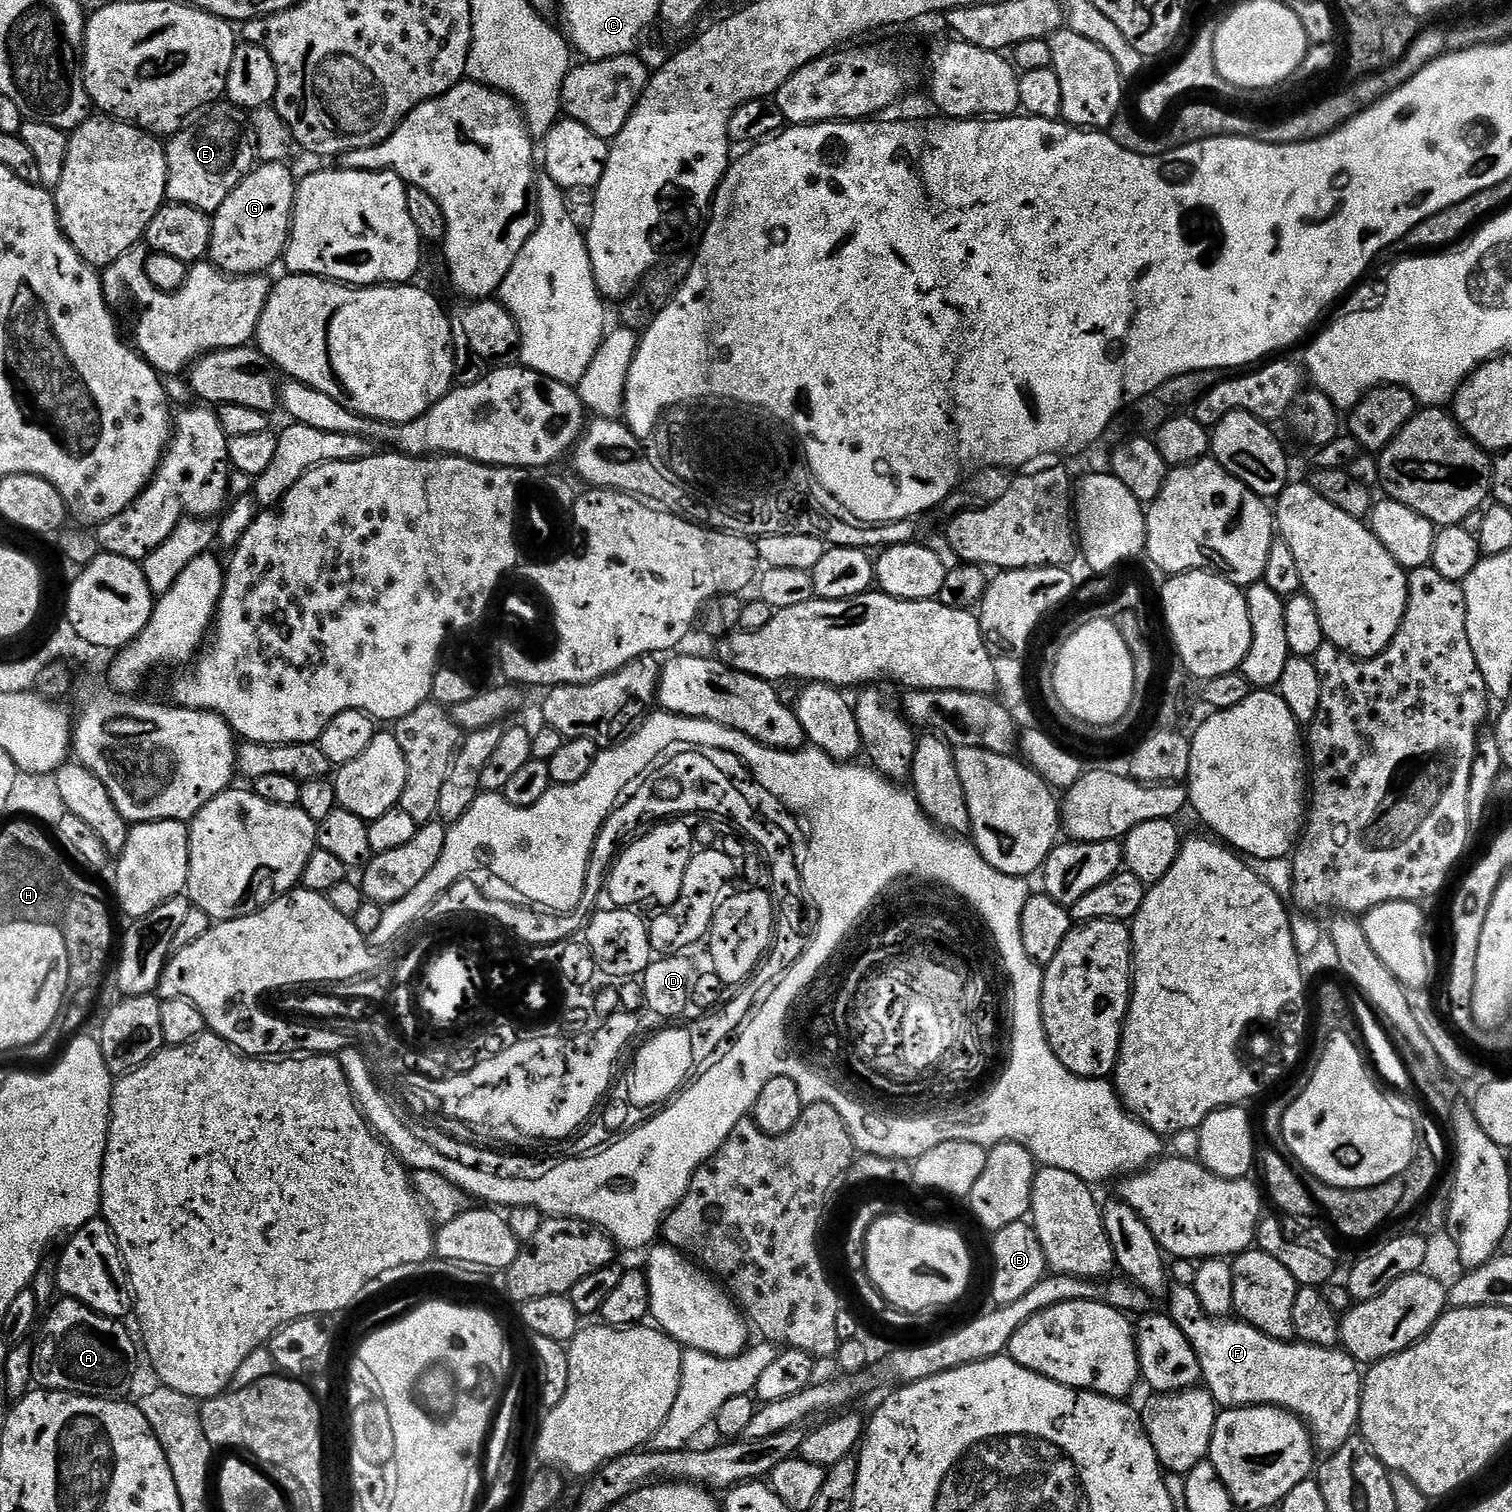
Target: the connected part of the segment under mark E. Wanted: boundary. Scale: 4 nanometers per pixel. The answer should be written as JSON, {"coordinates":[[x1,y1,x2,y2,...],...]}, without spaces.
{"coordinates":[[217,102,207,109,206,115,208,117,201,124,189,123,167,141,166,197,173,204,185,204,194,210,214,214,222,206,222,202,226,202,229,194,242,183,244,177,252,171,254,167,254,144,246,128,246,133,244,133,244,128,240,125,239,116,242,116,242,112,235,104]]}

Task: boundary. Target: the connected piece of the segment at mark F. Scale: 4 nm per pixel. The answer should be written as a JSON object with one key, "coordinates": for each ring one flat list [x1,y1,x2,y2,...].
{"coordinates":[[1173,1283,1167,1293,1167,1311,1197,1312,1196,1322,1179,1323,1180,1329,1198,1355,1203,1387,1216,1399,1221,1409,1255,1408,1258,1404,1270,1404,1274,1408,1284,1408,1299,1416,1308,1426,1312,1434,1314,1448,1317,1453,1331,1454,1340,1451,1343,1444,1357,1431,1360,1423,1360,1403,1362,1402,1362,1368,1353,1356,1339,1347,1319,1348,1299,1342,1275,1340,1262,1334,1254,1326,1241,1320,1215,1318,1206,1315,1202,1302,1198,1302,1195,1287]]}

